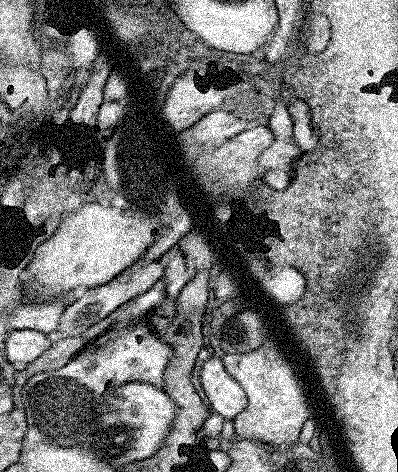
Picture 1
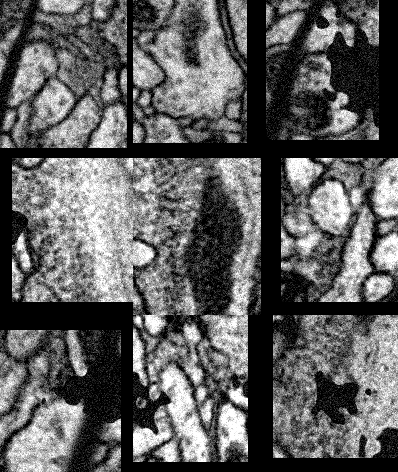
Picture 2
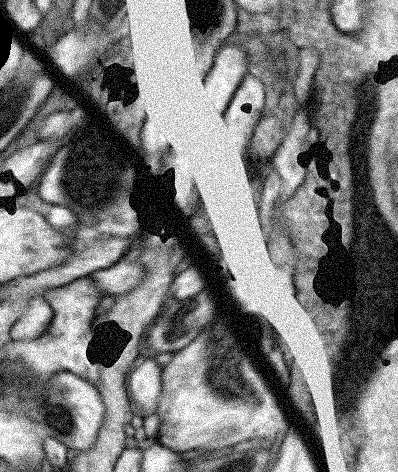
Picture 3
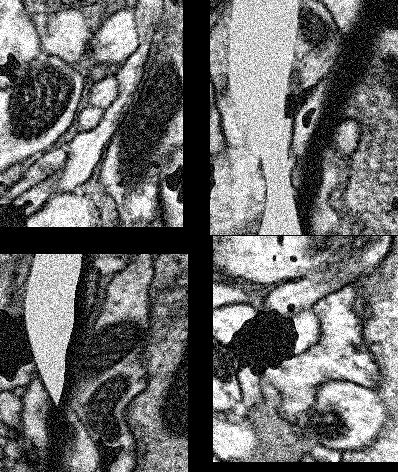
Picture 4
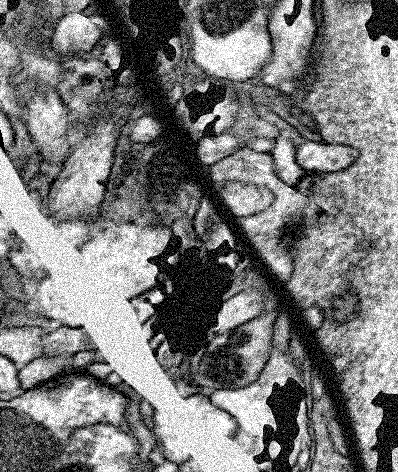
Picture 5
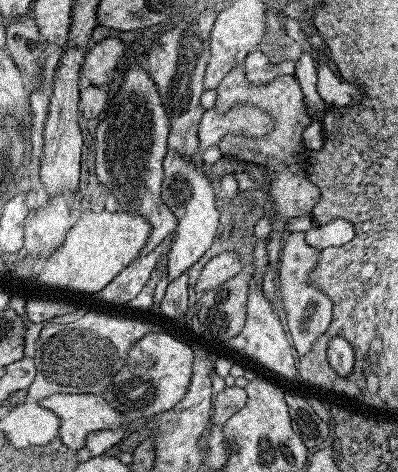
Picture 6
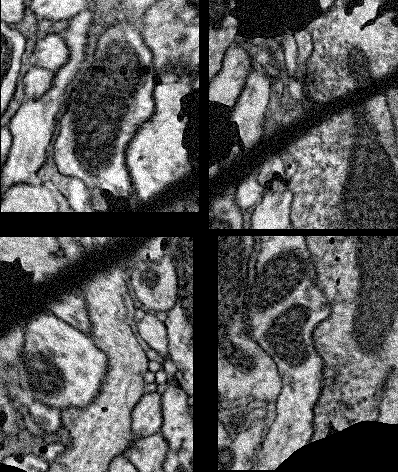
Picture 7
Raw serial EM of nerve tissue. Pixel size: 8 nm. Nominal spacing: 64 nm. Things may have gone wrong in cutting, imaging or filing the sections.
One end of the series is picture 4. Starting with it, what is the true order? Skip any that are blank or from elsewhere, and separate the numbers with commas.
4, 7, 3, 2, 1, 6, 5

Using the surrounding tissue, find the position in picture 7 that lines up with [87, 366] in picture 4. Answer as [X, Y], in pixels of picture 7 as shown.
[255, 305]

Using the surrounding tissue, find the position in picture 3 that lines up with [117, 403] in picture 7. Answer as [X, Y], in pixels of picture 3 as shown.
[103, 450]

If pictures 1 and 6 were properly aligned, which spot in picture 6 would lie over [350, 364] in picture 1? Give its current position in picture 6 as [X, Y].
[392, 307]

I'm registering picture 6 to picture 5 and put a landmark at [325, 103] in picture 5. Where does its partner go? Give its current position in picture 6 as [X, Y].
[337, 27]

